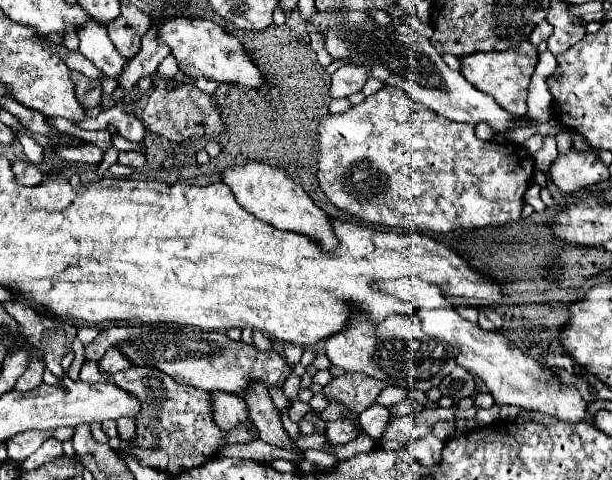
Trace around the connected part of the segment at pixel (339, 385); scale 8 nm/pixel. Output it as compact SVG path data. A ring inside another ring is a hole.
M346 372L340 378L334 378L328 386L324 386L324 394L328 400L340 400L350 408L350 418L358 418L358 414L372 406L378 394L386 388L386 382L380 382L368 374L350 374Z

